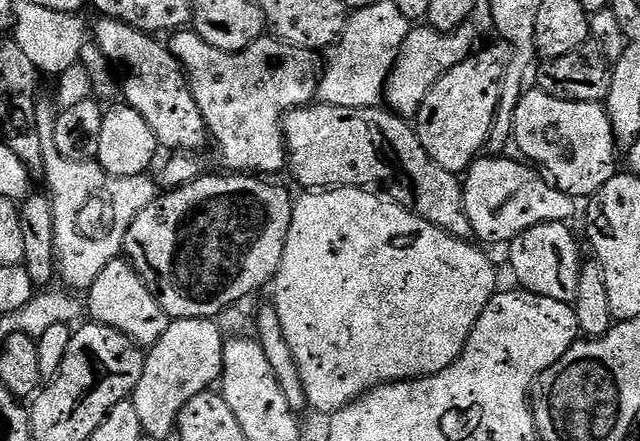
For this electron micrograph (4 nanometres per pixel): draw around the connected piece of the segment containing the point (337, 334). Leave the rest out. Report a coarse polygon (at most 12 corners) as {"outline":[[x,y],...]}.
{"outline":[[375,190],[295,200],[273,307],[308,405],[448,368],[484,249]]}

